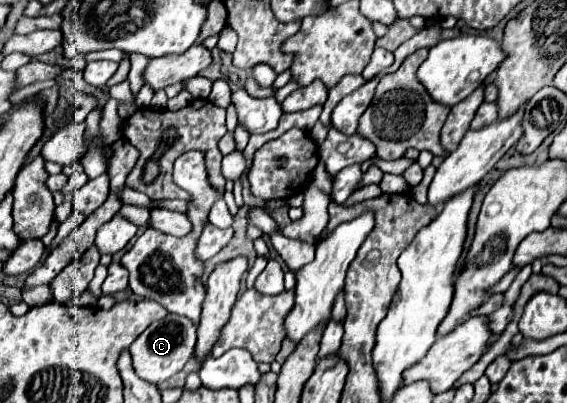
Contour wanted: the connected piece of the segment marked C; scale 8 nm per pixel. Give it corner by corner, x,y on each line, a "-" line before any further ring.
167,314
163,320
153,322
129,348
133,370
137,372
137,376
151,384
159,384
171,378
173,374
177,374
195,352
195,342
197,342
195,332
197,326
189,318
177,314

